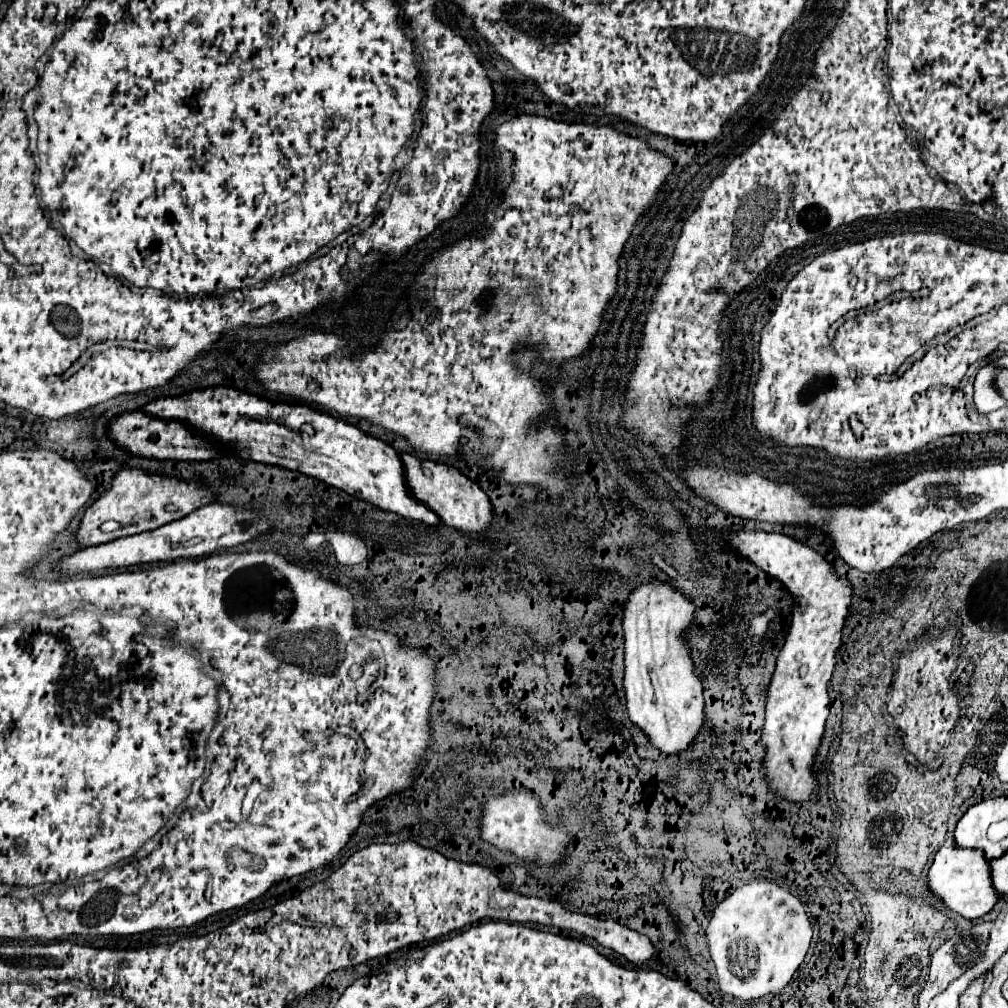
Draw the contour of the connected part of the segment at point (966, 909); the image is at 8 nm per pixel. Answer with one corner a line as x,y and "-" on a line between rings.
944,845
930,867
928,873
928,885
930,889
956,913
960,913
966,919
978,919
986,915
1000,895
996,893
990,877
990,861
984,859
982,851
972,851
972,849
962,849
956,845

